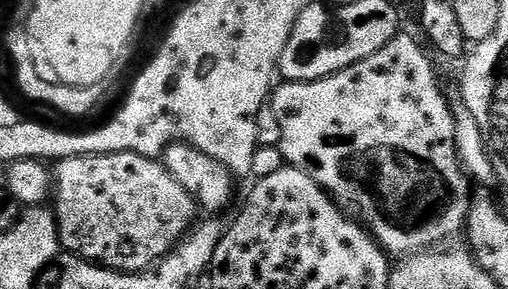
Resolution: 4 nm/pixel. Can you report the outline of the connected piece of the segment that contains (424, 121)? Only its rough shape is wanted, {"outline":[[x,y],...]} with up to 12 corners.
{"outline":[[397,34],[270,105],[389,256],[465,230],[431,57]]}

